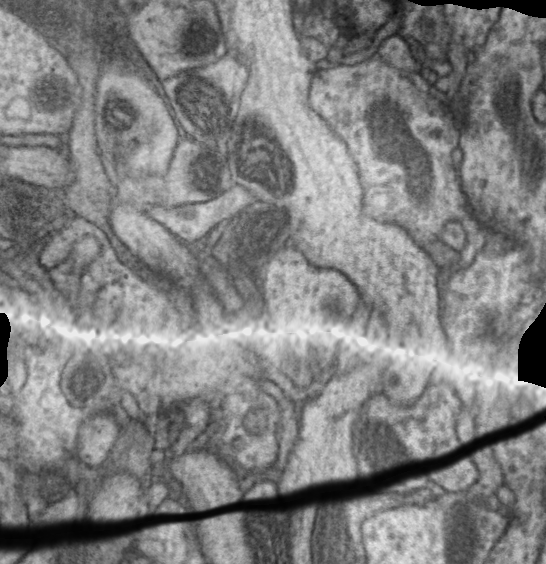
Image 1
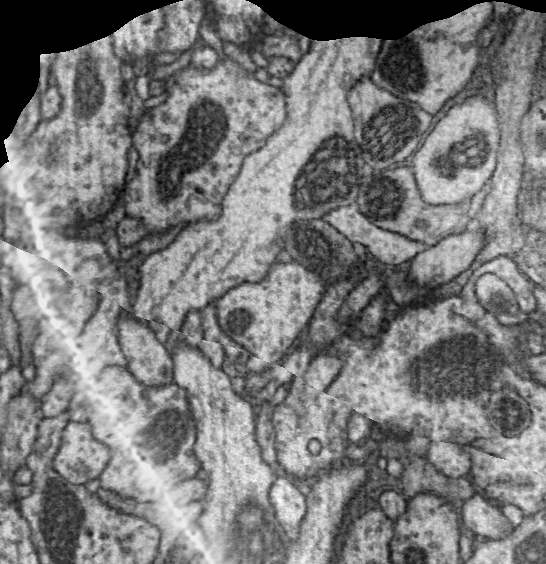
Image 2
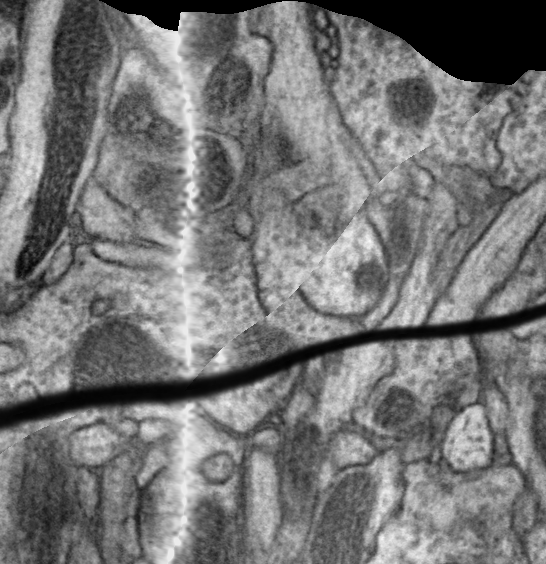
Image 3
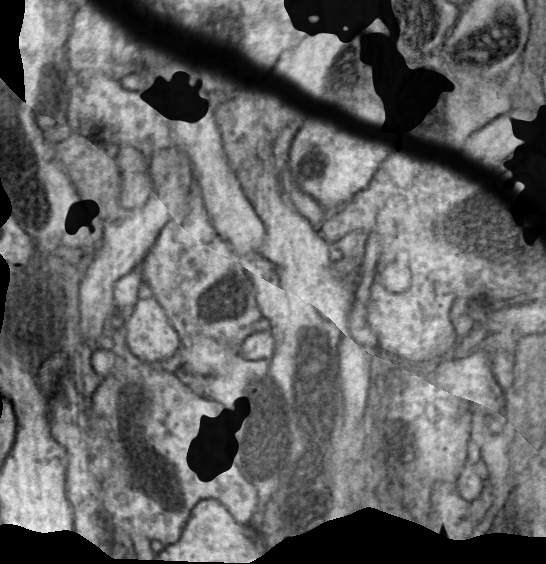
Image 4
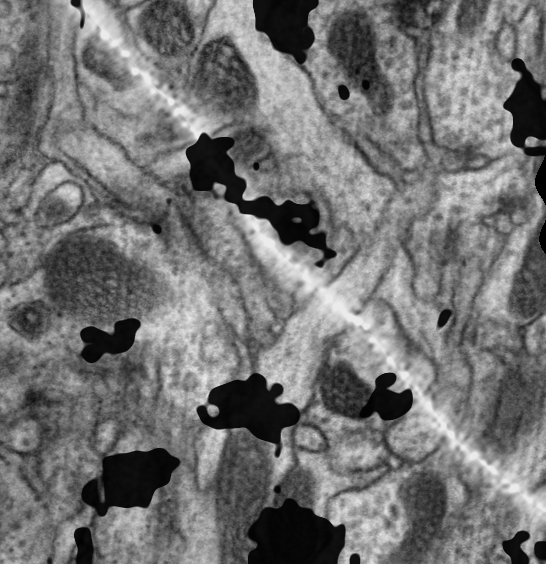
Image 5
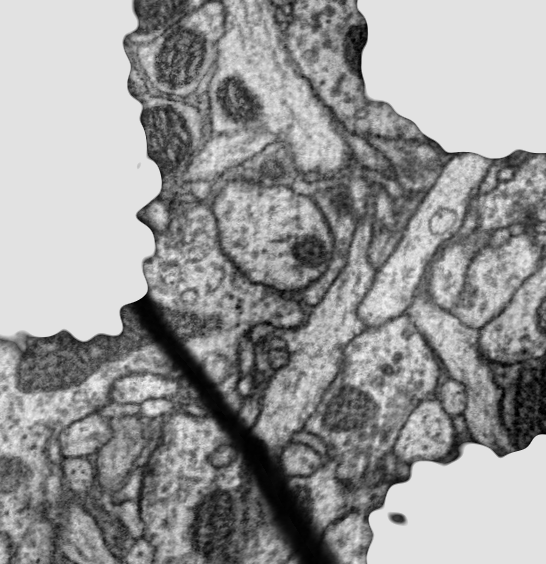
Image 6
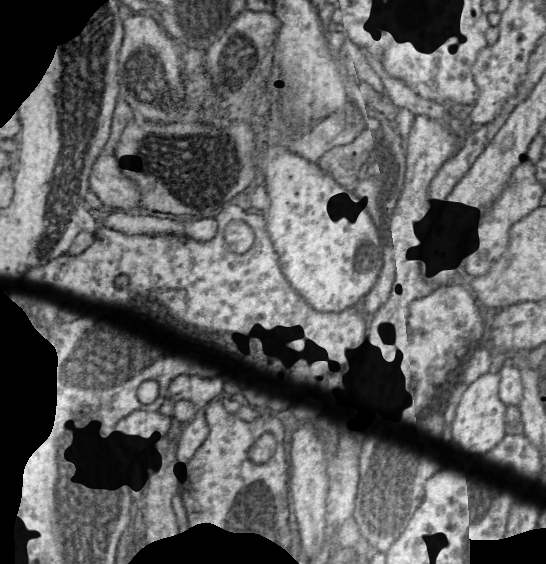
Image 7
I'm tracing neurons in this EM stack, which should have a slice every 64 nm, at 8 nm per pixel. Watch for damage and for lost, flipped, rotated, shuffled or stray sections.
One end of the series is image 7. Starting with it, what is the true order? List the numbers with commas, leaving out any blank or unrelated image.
7, 3, 6, 4, 5, 2, 1

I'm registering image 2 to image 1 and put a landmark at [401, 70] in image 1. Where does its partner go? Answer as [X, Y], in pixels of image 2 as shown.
[196, 80]

